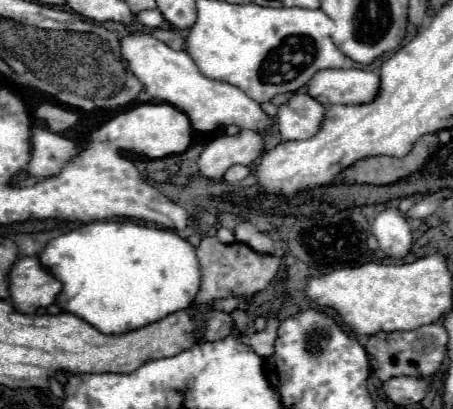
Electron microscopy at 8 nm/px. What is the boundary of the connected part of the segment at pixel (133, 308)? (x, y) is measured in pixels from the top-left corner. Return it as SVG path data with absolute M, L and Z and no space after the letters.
M92 221L68 233L62 233L46 243L38 255L40 265L62 283L56 305L68 311L106 335L128 333L136 327L164 319L164 315L186 309L200 289L200 265L194 247L170 229L148 227L126 221Z

